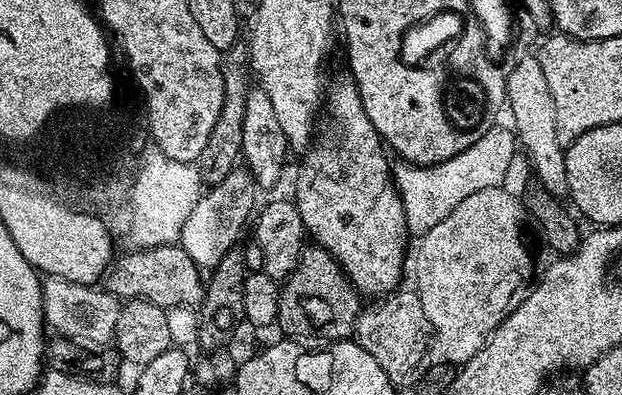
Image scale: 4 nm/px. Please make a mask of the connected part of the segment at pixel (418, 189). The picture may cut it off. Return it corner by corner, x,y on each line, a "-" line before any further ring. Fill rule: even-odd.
493,125
482,133
480,140
470,145
470,149
462,149
462,153
450,157
450,161
429,167
419,167
403,161
391,164
392,182
400,194
409,232
423,233
434,229
434,225
450,217
459,202
466,201
470,193
478,193
478,189
498,187
505,182
504,178
512,167
512,158
518,155
518,140
511,126
500,126

